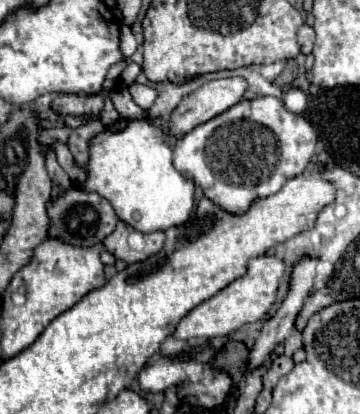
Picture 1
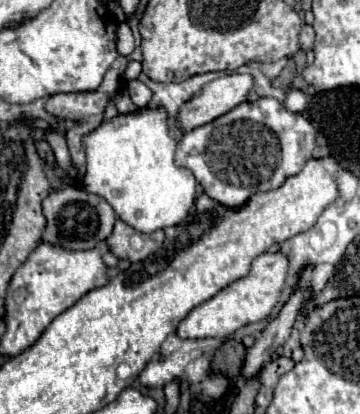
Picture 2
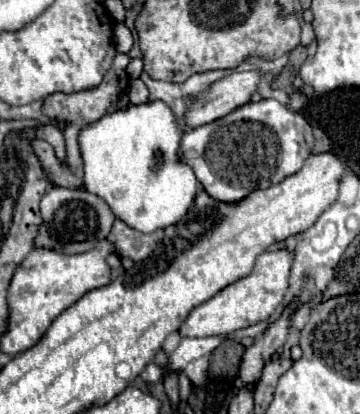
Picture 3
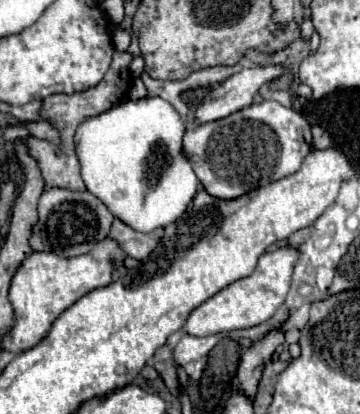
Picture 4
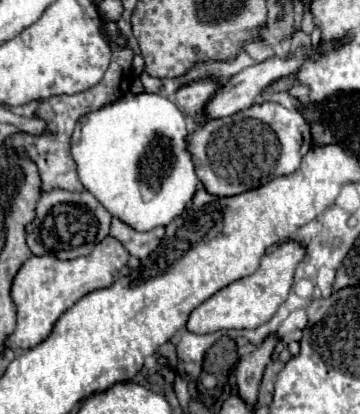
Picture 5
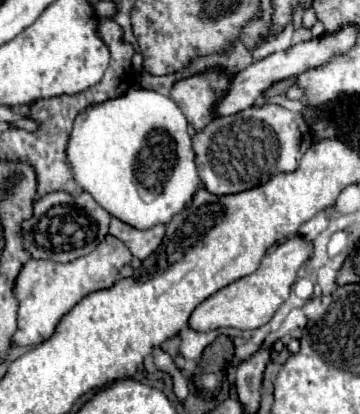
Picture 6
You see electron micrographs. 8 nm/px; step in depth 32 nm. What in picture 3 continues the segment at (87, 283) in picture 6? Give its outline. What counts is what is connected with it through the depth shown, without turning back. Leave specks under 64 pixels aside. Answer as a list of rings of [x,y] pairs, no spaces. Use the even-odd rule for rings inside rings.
[[[100,240],[96,248],[72,256],[64,256],[64,252],[52,252],[50,248],[32,250],[14,272],[8,288],[10,316],[6,332],[2,334],[2,352],[14,356],[32,348],[60,312],[78,302],[86,292],[106,286],[110,282],[110,266],[104,258],[110,252],[114,252],[114,248],[108,240]]]

